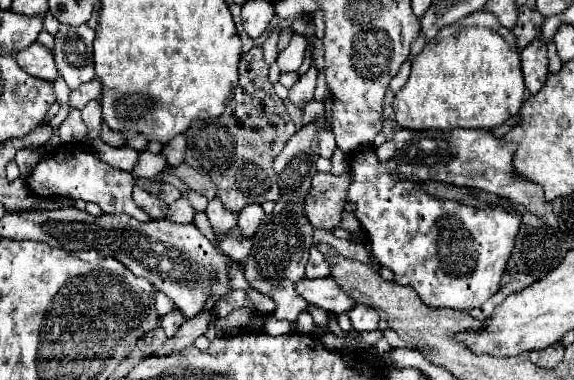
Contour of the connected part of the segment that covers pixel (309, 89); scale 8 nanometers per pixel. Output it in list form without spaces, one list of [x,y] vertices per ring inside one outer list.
[[[311,66],[291,88],[289,88],[289,100],[297,106],[303,108],[307,102],[313,100],[313,90],[317,84],[317,68]]]

